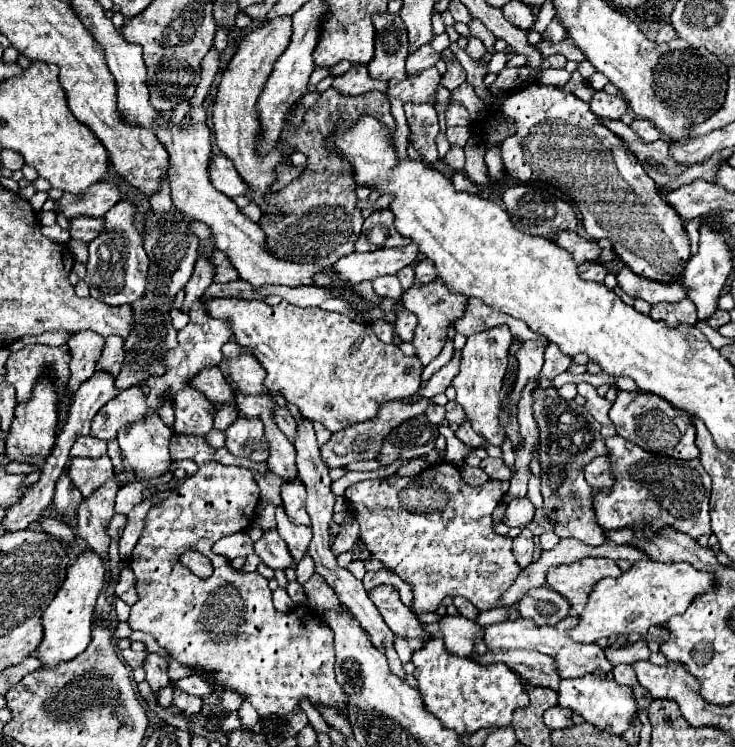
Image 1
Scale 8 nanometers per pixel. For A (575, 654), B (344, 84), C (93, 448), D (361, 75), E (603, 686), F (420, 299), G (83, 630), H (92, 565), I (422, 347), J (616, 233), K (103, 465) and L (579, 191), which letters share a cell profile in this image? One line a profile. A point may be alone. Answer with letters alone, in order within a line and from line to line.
A
B D
C
E
F I
G H
J L
K

